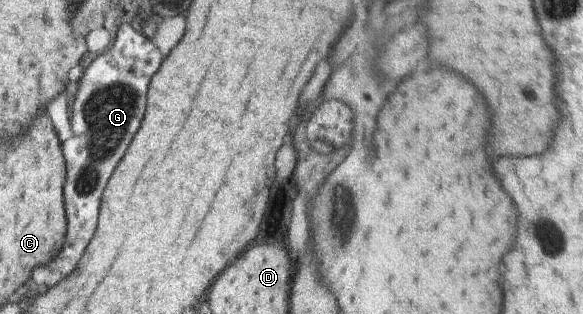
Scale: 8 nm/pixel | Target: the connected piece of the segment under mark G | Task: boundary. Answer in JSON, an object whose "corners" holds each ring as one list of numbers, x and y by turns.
{"corners":[[118,22,117,27,113,46,86,68,71,104,71,138,60,146,66,170,62,186,66,233,59,256,39,270,33,270,31,277,35,289,43,289,43,284,47,288,55,286,79,262,97,224,97,208,105,182,139,128,145,112,147,84,161,62,155,45,141,32,125,22,123,26]]}

